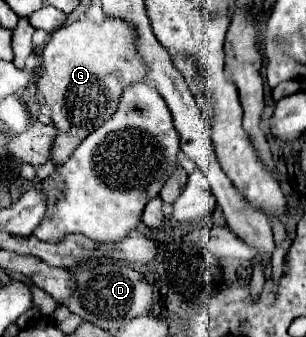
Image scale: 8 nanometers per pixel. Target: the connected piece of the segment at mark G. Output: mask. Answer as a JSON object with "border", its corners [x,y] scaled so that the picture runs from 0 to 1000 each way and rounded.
{"border":[[[346,53],[333,71],[248,59],[170,95],[163,125],[131,160],[118,255],[150,297],[150,315],[170,326],[170,362],[190,386],[163,445],[163,481],[176,481],[176,493],[209,487],[275,404],[288,404],[320,362],[340,368],[340,356],[379,332],[392,273],[418,249],[477,226],[438,136],[438,89],[379,53]]]}

